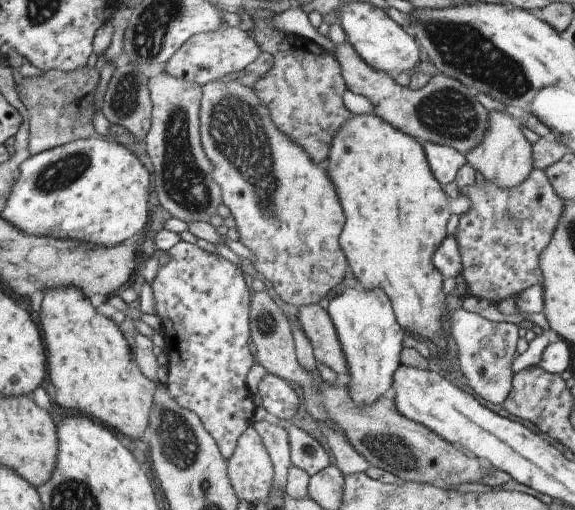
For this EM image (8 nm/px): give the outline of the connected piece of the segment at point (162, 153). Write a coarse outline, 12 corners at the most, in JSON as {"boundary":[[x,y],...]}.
{"boundary":[[162,71],[147,86],[145,144],[158,202],[188,223],[221,190],[201,148],[202,86]]}

